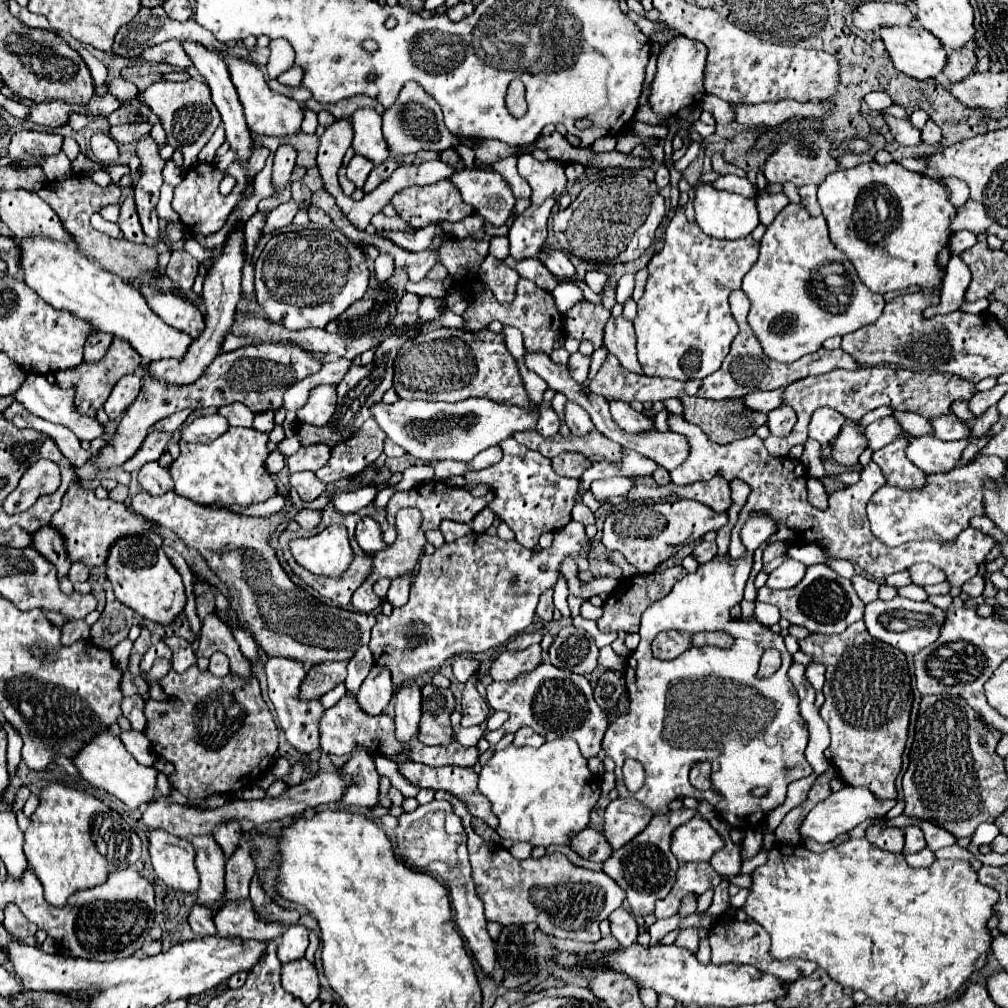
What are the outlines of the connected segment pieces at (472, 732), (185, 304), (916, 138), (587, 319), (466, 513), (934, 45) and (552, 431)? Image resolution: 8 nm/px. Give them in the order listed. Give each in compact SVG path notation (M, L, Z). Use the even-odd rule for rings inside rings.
M454 709L450 716L451 725L455 733L455 739L458 739L458 743L462 743L464 747L474 747L476 745L476 731L478 727L462 727L460 724L461 715L457 709Z
M142 287L142 295L146 297L152 311L158 313L166 325L184 331L192 337L198 337L205 329L203 313L184 297L176 293L160 293L154 287Z
M884 115L884 121L886 125L890 127L890 133L894 135L894 139L900 143L900 145L918 145L922 139L920 139L920 131L916 127L910 125L910 121L902 121L902 119L896 119L896 117L890 117L890 115Z
M588 299L578 301L563 316L565 334L578 341L590 341L594 347L602 345L602 327L610 319L610 311L600 303L590 303Z
M428 481L424 485L418 485L414 489L408 489L408 491L396 491L388 505L386 505L386 519L390 525L394 525L394 517L396 517L396 511L400 511L402 507L416 507L422 511L422 529L430 531L430 529L438 529L440 527L440 521L442 519L450 519L450 521L460 521L460 523L470 523L490 501L494 499L494 491L482 495L482 497L474 497L468 489L464 487L450 487L442 481Z
M918 25L880 27L878 37L886 45L886 51L898 71L922 81L934 79L942 73L946 51L930 31Z
M542 401L540 405L542 405L542 419L538 419L538 423L536 423L536 431L544 437L552 437L558 433L560 419L548 401Z

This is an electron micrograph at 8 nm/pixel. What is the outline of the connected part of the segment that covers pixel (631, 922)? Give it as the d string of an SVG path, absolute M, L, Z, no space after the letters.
M616 909L610 915L610 923L612 923L612 935L618 939L622 947L628 947L636 941L638 925L636 925L636 919L626 909Z

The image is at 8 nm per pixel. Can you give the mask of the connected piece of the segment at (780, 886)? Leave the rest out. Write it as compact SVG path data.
M850 839L846 843L842 843L836 849L828 849L824 853L814 853L806 847L800 845L780 845L774 847L768 853L768 861L762 867L756 867L752 873L752 885L750 885L750 895L744 903L744 911L746 915L760 923L770 939L772 939L772 947L770 953L778 959L788 959L788 957L800 957L800 959L810 959L816 961L834 981L838 981L842 987L850 987L850 989L860 989L864 991L872 1001L876 1003L900 1003L906 1007L924 1007L924 1005L932 1005L938 1001L946 1001L950 999L960 985L978 969L978 959L982 959L982 963L986 961L988 949L990 949L990 931L986 929L986 921L992 917L992 907L998 901L998 893L988 887L982 885L976 879L976 871L970 867L968 861L950 861L950 859L936 859L928 869L912 869L906 861L904 855L894 855L894 853L886 853L874 845L870 845L866 839Z

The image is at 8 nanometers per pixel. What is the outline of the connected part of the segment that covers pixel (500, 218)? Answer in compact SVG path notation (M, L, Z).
M464 169L454 173L450 181L460 189L462 199L494 227L500 227L508 221L514 209L514 195L498 171Z

